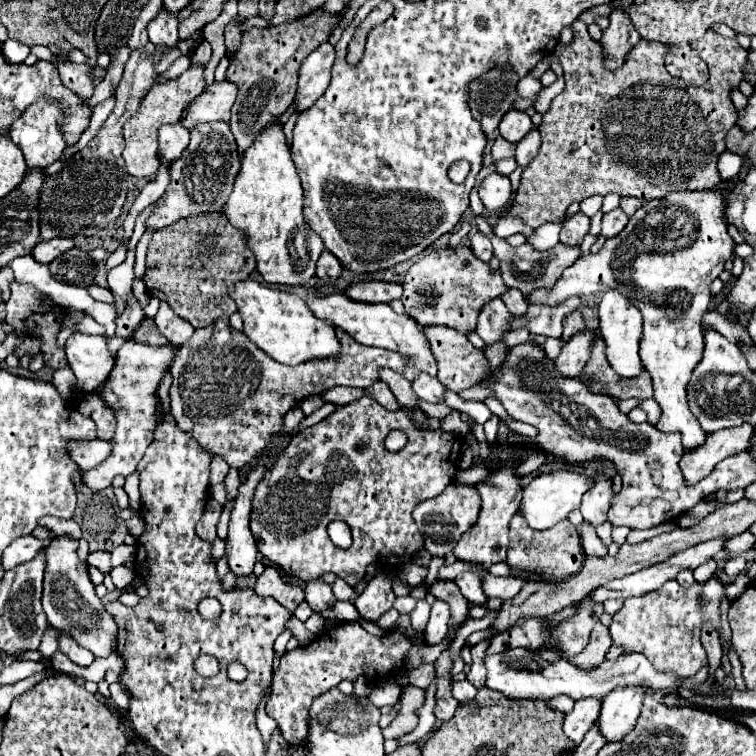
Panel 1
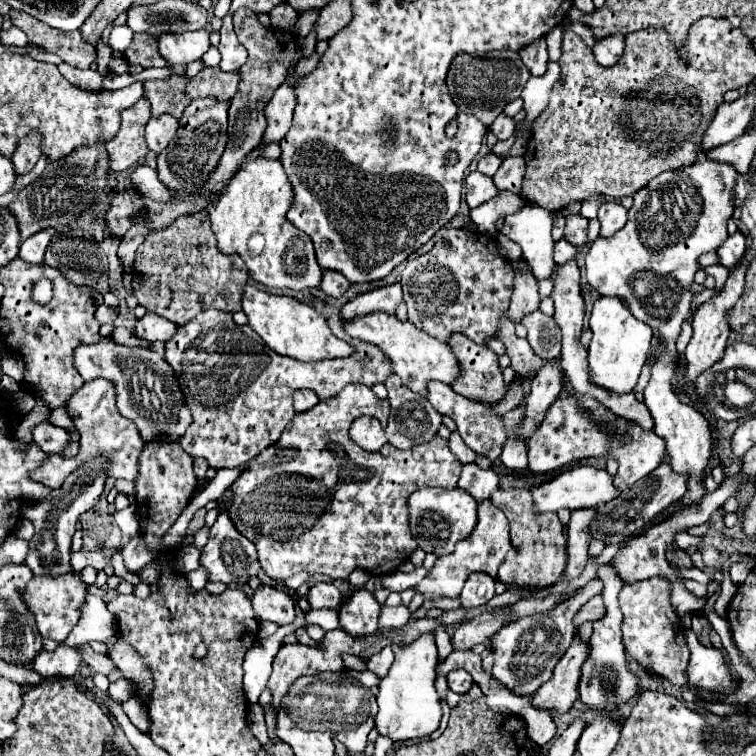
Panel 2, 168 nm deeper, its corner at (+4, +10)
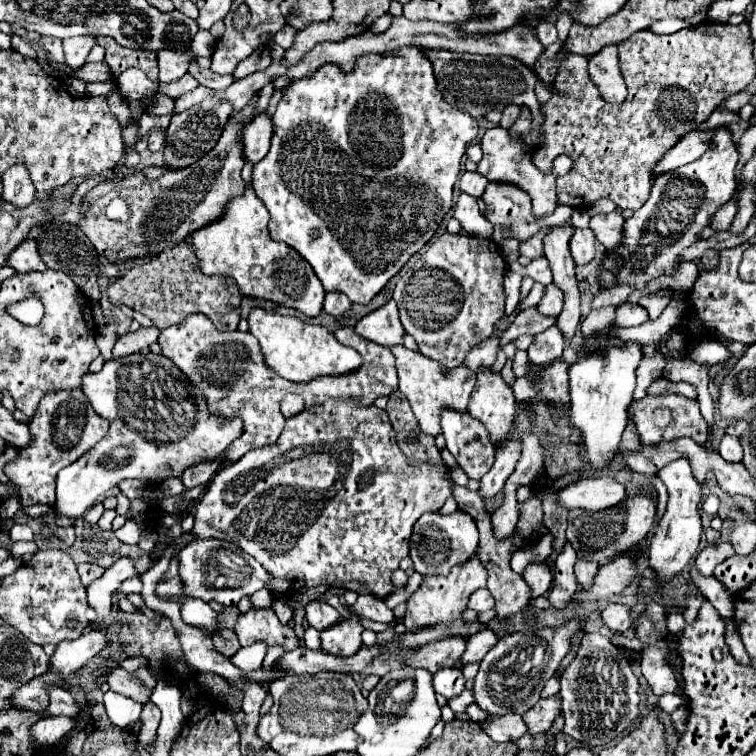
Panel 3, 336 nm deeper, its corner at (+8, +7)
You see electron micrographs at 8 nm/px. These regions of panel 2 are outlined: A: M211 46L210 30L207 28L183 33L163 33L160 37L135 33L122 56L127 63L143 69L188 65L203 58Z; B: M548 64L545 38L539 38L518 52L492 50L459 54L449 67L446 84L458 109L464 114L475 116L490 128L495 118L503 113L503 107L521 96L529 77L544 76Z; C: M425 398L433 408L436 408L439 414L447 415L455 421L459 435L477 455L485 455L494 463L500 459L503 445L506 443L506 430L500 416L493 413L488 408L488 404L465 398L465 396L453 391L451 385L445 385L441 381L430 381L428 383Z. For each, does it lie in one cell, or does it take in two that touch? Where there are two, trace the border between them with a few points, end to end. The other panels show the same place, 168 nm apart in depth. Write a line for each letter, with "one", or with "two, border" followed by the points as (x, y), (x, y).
A: two, border (156, 37), (158, 52), (166, 64)
B: two, border (518, 52), (520, 60), (532, 76)
C: one

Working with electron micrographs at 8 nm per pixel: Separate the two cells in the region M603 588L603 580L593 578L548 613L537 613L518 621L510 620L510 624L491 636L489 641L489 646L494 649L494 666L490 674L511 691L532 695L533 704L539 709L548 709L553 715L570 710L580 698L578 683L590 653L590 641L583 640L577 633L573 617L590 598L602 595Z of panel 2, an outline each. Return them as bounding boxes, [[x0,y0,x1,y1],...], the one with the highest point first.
[[489,578,604,695],[532,632,590,715]]

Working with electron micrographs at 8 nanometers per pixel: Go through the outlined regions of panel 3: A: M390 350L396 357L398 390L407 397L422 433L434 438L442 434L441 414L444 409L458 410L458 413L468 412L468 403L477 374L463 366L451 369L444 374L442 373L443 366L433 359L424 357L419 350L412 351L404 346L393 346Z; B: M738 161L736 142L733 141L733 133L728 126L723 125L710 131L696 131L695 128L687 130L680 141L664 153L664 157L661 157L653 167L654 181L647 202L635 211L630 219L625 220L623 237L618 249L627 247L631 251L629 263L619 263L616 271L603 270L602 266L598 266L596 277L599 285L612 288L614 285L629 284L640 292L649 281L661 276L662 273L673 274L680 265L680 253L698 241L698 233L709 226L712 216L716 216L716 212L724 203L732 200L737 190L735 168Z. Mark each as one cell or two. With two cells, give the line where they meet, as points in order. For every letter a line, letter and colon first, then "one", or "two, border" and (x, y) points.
A: one
B: two, border (714, 130), (712, 138), (701, 156), (680, 167), (663, 172), (654, 178)

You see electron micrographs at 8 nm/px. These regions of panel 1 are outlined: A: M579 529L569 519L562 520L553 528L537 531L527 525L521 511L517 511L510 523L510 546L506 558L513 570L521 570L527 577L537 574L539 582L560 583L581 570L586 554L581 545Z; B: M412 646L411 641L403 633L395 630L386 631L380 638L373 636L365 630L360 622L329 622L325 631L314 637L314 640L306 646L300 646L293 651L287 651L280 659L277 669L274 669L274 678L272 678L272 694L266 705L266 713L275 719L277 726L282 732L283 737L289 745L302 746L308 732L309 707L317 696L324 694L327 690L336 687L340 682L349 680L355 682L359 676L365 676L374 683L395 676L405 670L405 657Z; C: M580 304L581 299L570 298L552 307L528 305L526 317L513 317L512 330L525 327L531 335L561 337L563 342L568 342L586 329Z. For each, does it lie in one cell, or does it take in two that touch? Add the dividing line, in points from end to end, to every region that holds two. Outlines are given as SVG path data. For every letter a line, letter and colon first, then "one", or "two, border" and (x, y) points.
A: one
B: one
C: two, border (579, 309), (573, 309), (563, 318), (561, 336)

